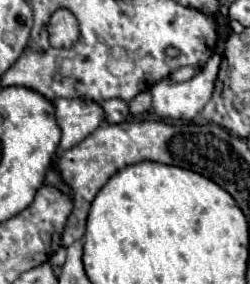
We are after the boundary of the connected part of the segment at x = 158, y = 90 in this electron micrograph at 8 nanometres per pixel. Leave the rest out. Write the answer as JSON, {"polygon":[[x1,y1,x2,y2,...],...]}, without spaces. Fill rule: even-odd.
{"polygon":[[209,58,205,68,187,82,171,84,167,78,157,82,151,88,155,114,173,120,193,120,211,98,219,62,221,58]]}

